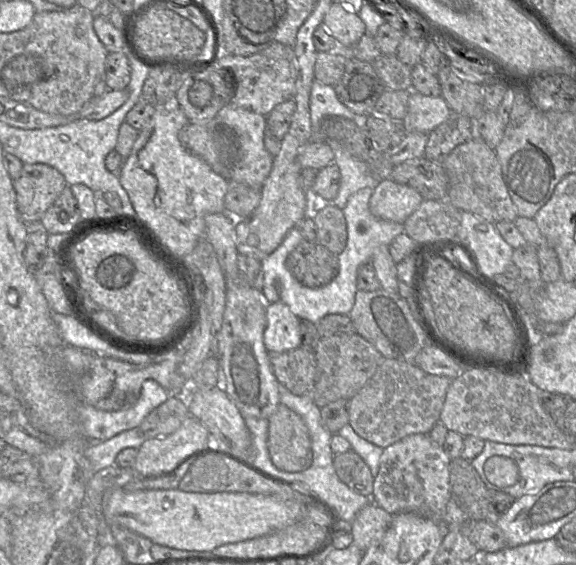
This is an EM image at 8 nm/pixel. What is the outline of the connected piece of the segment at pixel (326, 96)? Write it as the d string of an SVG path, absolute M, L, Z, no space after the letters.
M313 81L309 96L309 110L312 131L319 131L319 123L329 116L340 116L350 120L362 120L337 98L334 86Z

